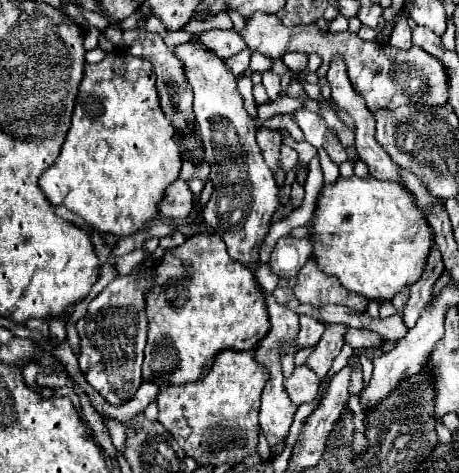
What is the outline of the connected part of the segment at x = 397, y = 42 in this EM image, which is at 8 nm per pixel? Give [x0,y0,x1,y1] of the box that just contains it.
[390,16,412,50]

